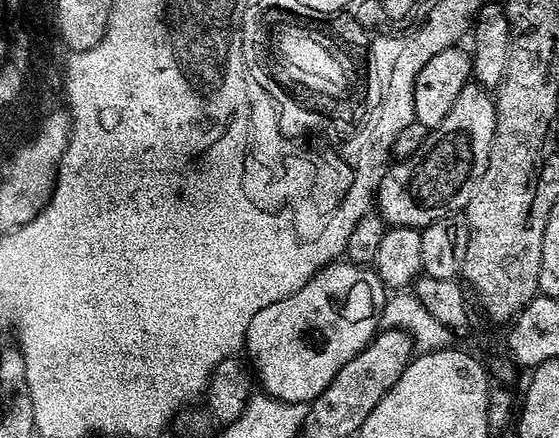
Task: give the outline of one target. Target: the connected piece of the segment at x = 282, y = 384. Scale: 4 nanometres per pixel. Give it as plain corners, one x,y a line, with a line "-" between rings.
333,261
314,273
302,289
254,313
248,326
246,352
252,358
254,371
256,366
259,386
260,383
264,386
263,394
281,403
296,403
296,395
300,395
300,355
308,355
312,327
340,327
344,303
352,303
352,299
378,299
381,287
375,270
347,261

